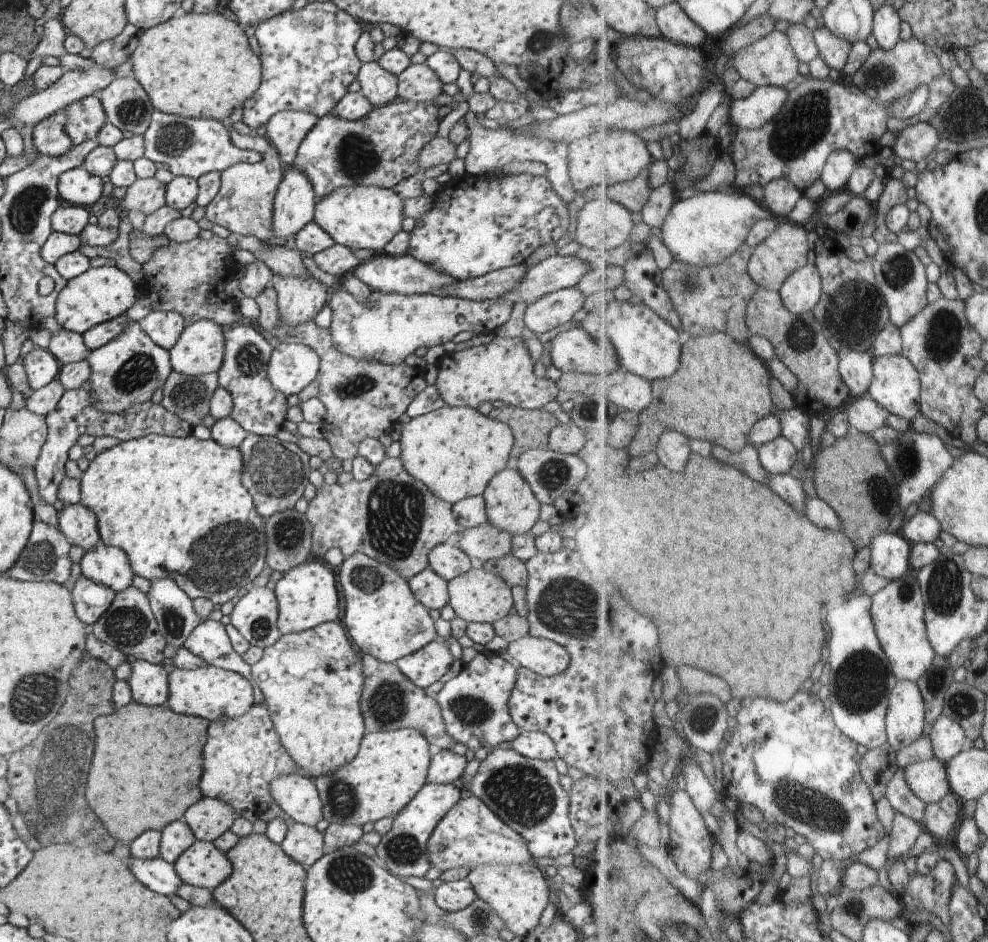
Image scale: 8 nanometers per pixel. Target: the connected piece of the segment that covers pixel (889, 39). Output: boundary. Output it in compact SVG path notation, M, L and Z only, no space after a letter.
M890 3L877 11L874 35L880 46L894 49L902 41L902 24L904 24L901 11L896 10Z

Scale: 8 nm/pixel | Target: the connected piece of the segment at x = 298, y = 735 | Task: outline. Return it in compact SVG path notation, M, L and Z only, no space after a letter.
M330 621L304 632L281 635L271 647L263 649L262 658L251 666L251 673L264 695L282 746L299 766L300 774L314 780L352 762L366 733L359 703L364 684L363 657L346 638L343 623Z

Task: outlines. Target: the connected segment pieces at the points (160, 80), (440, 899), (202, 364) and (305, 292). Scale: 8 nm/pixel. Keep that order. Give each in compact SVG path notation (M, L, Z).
M186 10L182 11L178 15L168 19L166 22L160 23L158 26L140 33L135 51L131 55L136 80L148 93L150 102L153 104L155 110L181 117L214 119L221 122L224 118L228 118L228 116L230 116L238 107L242 107L246 100L248 100L256 92L256 90L258 90L261 83L261 60L260 57L252 51L252 48L248 43L248 38L245 28L227 12L223 11L220 14L216 12L204 14L188 12Z
M468 879L444 881L435 890L435 903L448 912L461 911L476 899L475 890Z
M200 319L186 326L169 350L174 371L200 376L217 373L225 355L225 332L213 320Z
M273 275L270 284L277 292L278 308L281 314L282 324L303 325L305 322L312 321L315 314L328 302L331 289L315 277L301 277Z

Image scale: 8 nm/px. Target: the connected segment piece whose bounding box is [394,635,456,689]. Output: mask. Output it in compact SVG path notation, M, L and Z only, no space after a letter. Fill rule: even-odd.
M436 635L424 648L400 657L394 663L406 678L424 689L440 680L456 662L448 649L447 639Z

